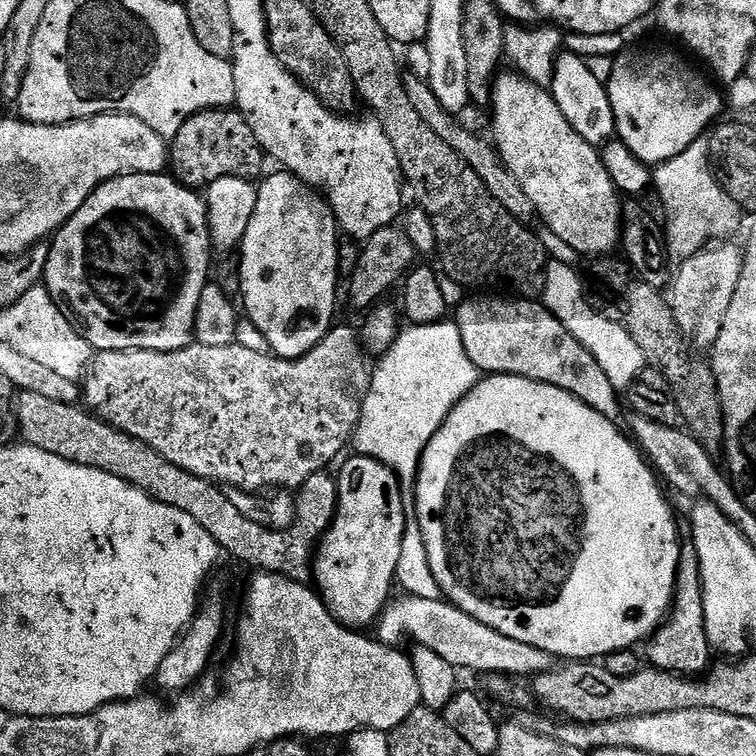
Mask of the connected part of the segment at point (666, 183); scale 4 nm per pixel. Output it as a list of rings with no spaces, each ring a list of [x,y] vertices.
[[[699,143],[691,144],[682,154],[667,160],[665,164],[655,165],[654,192],[660,195],[660,204],[664,207],[663,219],[666,221],[666,247],[677,261],[690,258],[696,252],[707,248],[709,243],[717,238],[724,238],[727,232],[732,232],[740,224],[742,210],[725,194],[723,187],[708,188],[708,172],[710,176],[710,157],[707,147]]]

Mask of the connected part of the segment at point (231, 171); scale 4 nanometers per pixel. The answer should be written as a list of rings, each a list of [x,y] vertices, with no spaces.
[[[211,108],[209,112],[194,114],[182,126],[182,130],[178,130],[178,134],[170,140],[171,175],[175,176],[179,184],[185,184],[193,190],[207,189],[209,184],[218,182],[218,178],[255,181],[265,171],[264,160],[266,161],[266,153],[260,147],[258,138],[254,138],[254,130],[250,130],[244,115],[232,108]]]

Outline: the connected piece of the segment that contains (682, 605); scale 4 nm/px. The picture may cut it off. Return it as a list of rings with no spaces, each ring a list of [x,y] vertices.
[[[684,526],[679,529],[679,533],[684,543],[680,545],[680,561],[676,571],[676,589],[672,595],[672,606],[668,609],[667,616],[664,617],[664,623],[652,633],[647,641],[646,660],[651,667],[660,672],[675,672],[689,678],[699,678],[713,667],[714,653],[708,645],[704,626],[700,563],[694,546],[688,542],[692,539],[692,529]]]

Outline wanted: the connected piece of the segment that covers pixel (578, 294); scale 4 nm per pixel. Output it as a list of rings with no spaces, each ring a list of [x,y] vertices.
[[[549,261],[546,282],[544,283],[544,306],[558,318],[560,322],[574,335],[582,346],[590,350],[606,374],[607,380],[618,392],[627,391],[633,378],[647,367],[647,360],[638,344],[614,322],[610,322],[604,316],[600,316],[588,304],[582,291],[582,280],[577,276],[578,272],[566,266],[564,263]]]

